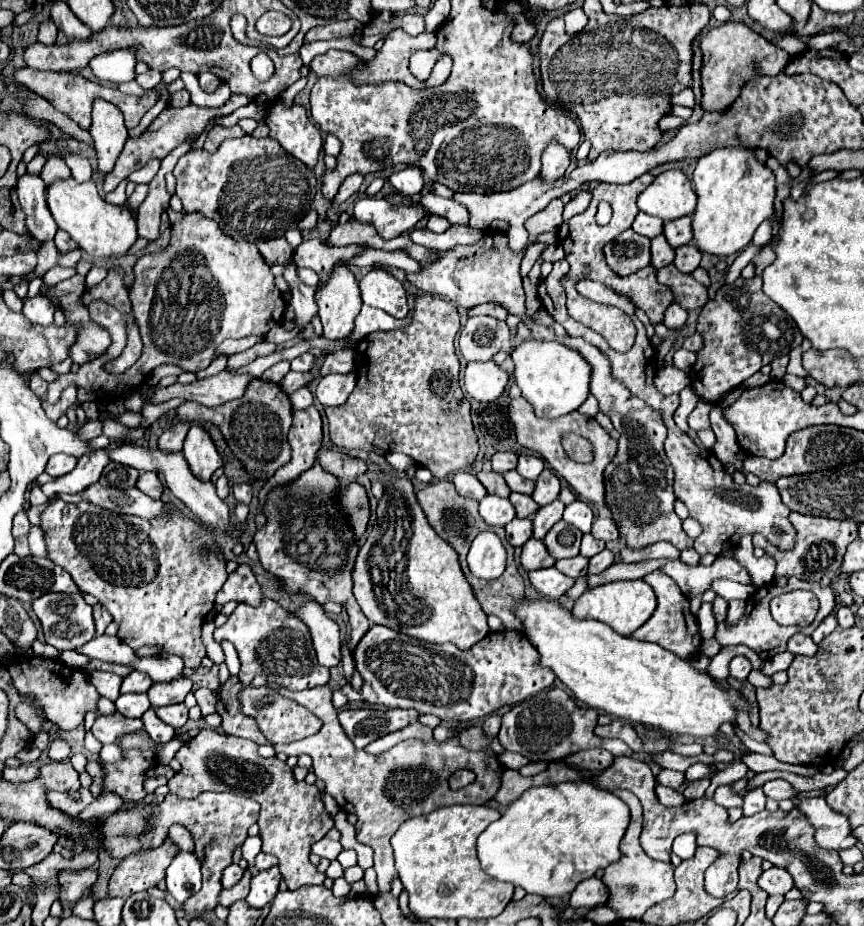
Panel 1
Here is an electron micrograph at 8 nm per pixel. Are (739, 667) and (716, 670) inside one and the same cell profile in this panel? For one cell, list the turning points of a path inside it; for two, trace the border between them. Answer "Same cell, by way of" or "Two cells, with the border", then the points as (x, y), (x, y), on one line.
Two cells, with the border (730, 677), (730, 662), (732, 661), (732, 658), (738, 656), (749, 658), (753, 670)

